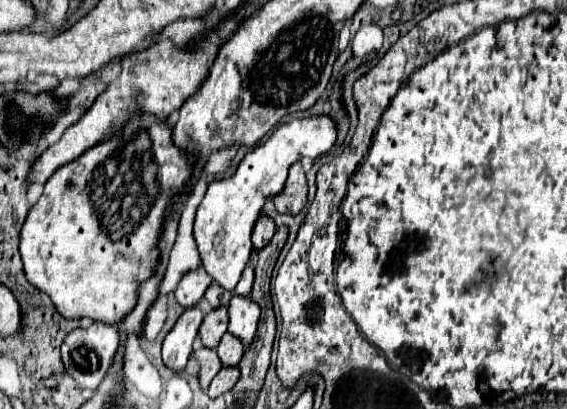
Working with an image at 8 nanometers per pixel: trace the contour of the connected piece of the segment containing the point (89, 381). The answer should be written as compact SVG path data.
M91 323L87 329L73 329L63 345L61 345L61 359L65 365L65 371L75 377L75 381L83 387L83 389L97 389L101 379L105 377L111 359L115 355L119 347L119 329L117 325L109 325L109 323Z

